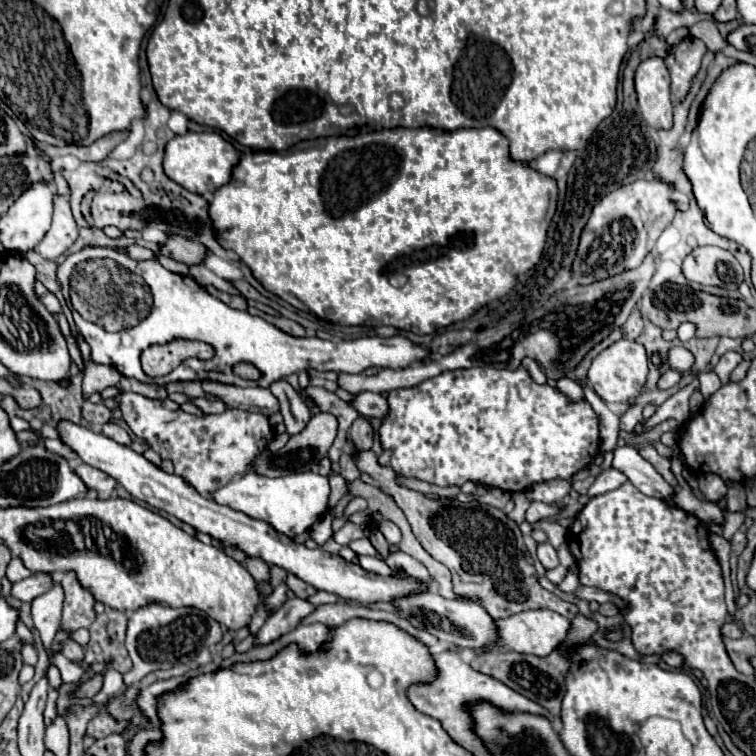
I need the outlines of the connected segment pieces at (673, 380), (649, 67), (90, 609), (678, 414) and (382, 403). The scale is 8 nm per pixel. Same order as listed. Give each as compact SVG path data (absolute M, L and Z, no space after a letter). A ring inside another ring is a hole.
M667 369L665 370L657 383L658 389L670 389L680 382L682 375L676 370Z
M650 56L640 62L634 74L638 106L644 120L652 128L672 126L672 100L670 100L670 74L660 56Z
M64 574L60 580L62 588L64 588L64 616L62 616L62 630L58 630L56 638L54 638L54 650L60 652L60 642L64 642L68 638L70 630L78 630L78 628L88 628L94 622L94 598L92 594L86 594L86 590L82 590L82 586L78 586L78 580L74 578L74 574Z
M697 377L690 380L684 388L680 388L676 394L672 394L662 406L658 406L656 412L654 412L654 416L650 420L646 420L646 424L644 422L638 424L636 426L636 432L642 432L644 428L654 428L656 424L660 424L660 422L664 422L668 418L674 418L674 420L678 420L682 424L688 418L688 414L690 414L688 412L688 398L692 396L692 392L699 388L699 380Z
M360 392L354 396L350 402L352 408L356 408L364 416L374 416L374 418L384 418L386 416L386 398L382 394L374 392Z

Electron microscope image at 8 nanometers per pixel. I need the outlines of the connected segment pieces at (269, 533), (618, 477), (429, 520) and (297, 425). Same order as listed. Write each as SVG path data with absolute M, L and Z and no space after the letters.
M58 420L56 430L58 430L60 440L66 446L70 446L80 456L82 462L86 462L94 468L100 468L106 474L110 474L112 478L116 478L136 500L142 500L154 508L160 508L160 510L176 516L178 520L190 524L192 528L220 540L224 546L238 548L238 550L246 552L248 556L258 556L258 558L266 560L268 564L286 568L288 572L302 578L306 584L312 584L316 590L334 592L340 598L360 600L360 602L368 602L368 604L378 602L378 600L390 602L402 594L424 590L424 586L414 578L398 580L398 578L382 578L376 574L368 574L358 564L346 562L340 556L328 554L320 548L308 550L306 546L296 544L294 540L290 540L282 534L274 534L274 530L270 530L270 526L266 526L264 522L258 522L258 520L254 520L242 512L236 512L228 506L216 504L210 498L204 498L194 488L186 486L186 482L182 482L182 478L178 478L174 474L166 474L162 468L148 462L142 454L136 454L132 448L122 446L122 444L106 438L104 434L92 432L88 426L80 426L70 420Z
M606 468L606 470L602 470L602 472L596 476L594 484L588 488L586 494L588 494L590 498L600 496L600 494L606 494L606 492L610 492L610 490L620 488L626 480L628 480L626 474L622 474L620 470L616 470L616 468Z
M372 450L358 454L356 466L358 470L370 474L384 494L392 496L396 506L406 514L422 548L452 572L454 594L462 600L480 604L492 618L506 618L510 614L534 608L548 608L562 614L564 618L574 618L578 614L574 604L560 600L538 584L534 566L524 558L526 546L518 524L510 520L502 510L478 502L456 502L452 506L444 506L438 500L428 500L420 492L406 490L396 484L396 474L390 470L390 466L378 464Z
M286 380L272 382L270 392L280 402L280 414L284 418L286 432L288 434L298 434L306 426L306 422L310 420L310 412L306 410L306 404L302 402L298 392Z

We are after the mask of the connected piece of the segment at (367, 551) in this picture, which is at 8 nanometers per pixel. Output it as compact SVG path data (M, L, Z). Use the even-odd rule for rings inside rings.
M362 538L362 540L354 540L354 542L350 542L350 548L356 552L357 556L375 556L377 554L377 550L372 544L370 544L368 538Z

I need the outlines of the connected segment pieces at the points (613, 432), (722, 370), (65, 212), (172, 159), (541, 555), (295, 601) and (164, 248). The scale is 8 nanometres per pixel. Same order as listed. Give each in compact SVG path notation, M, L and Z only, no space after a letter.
M578 380L578 384L582 386L586 400L592 404L594 412L596 412L598 418L600 418L600 450L602 450L602 452L614 452L617 447L620 432L620 418L618 418L614 412L610 412L610 408L606 406L606 402L594 392L594 388L592 388L588 382Z
M726 352L724 356L720 356L718 364L716 364L716 374L720 376L722 384L730 382L730 372L742 362L742 354L738 352Z
M54 194L54 216L52 216L52 228L46 232L44 240L36 246L36 252L40 252L44 258L54 260L60 254L64 254L78 238L78 224L72 216L70 202Z
M186 132L184 136L174 136L166 144L164 152L164 172L170 180L184 186L186 190L200 194L208 202L213 200L214 190L224 186L230 180L230 170L238 162L238 154L230 142L226 142L216 132Z
M550 542L538 544L536 556L538 556L538 560L542 562L544 568L556 568L556 566L560 564L560 562L558 562L558 556L556 556L556 550L554 550L554 546L552 546Z
M290 598L286 600L280 610L276 610L260 628L256 642L272 642L274 638L290 632L294 626L298 626L308 614L312 614L316 606L304 598Z
M170 234L168 240L164 244L160 244L160 254L170 256L170 258L190 266L190 264L202 262L202 258L206 254L206 248L200 242L194 242L190 238L180 236L180 234Z

